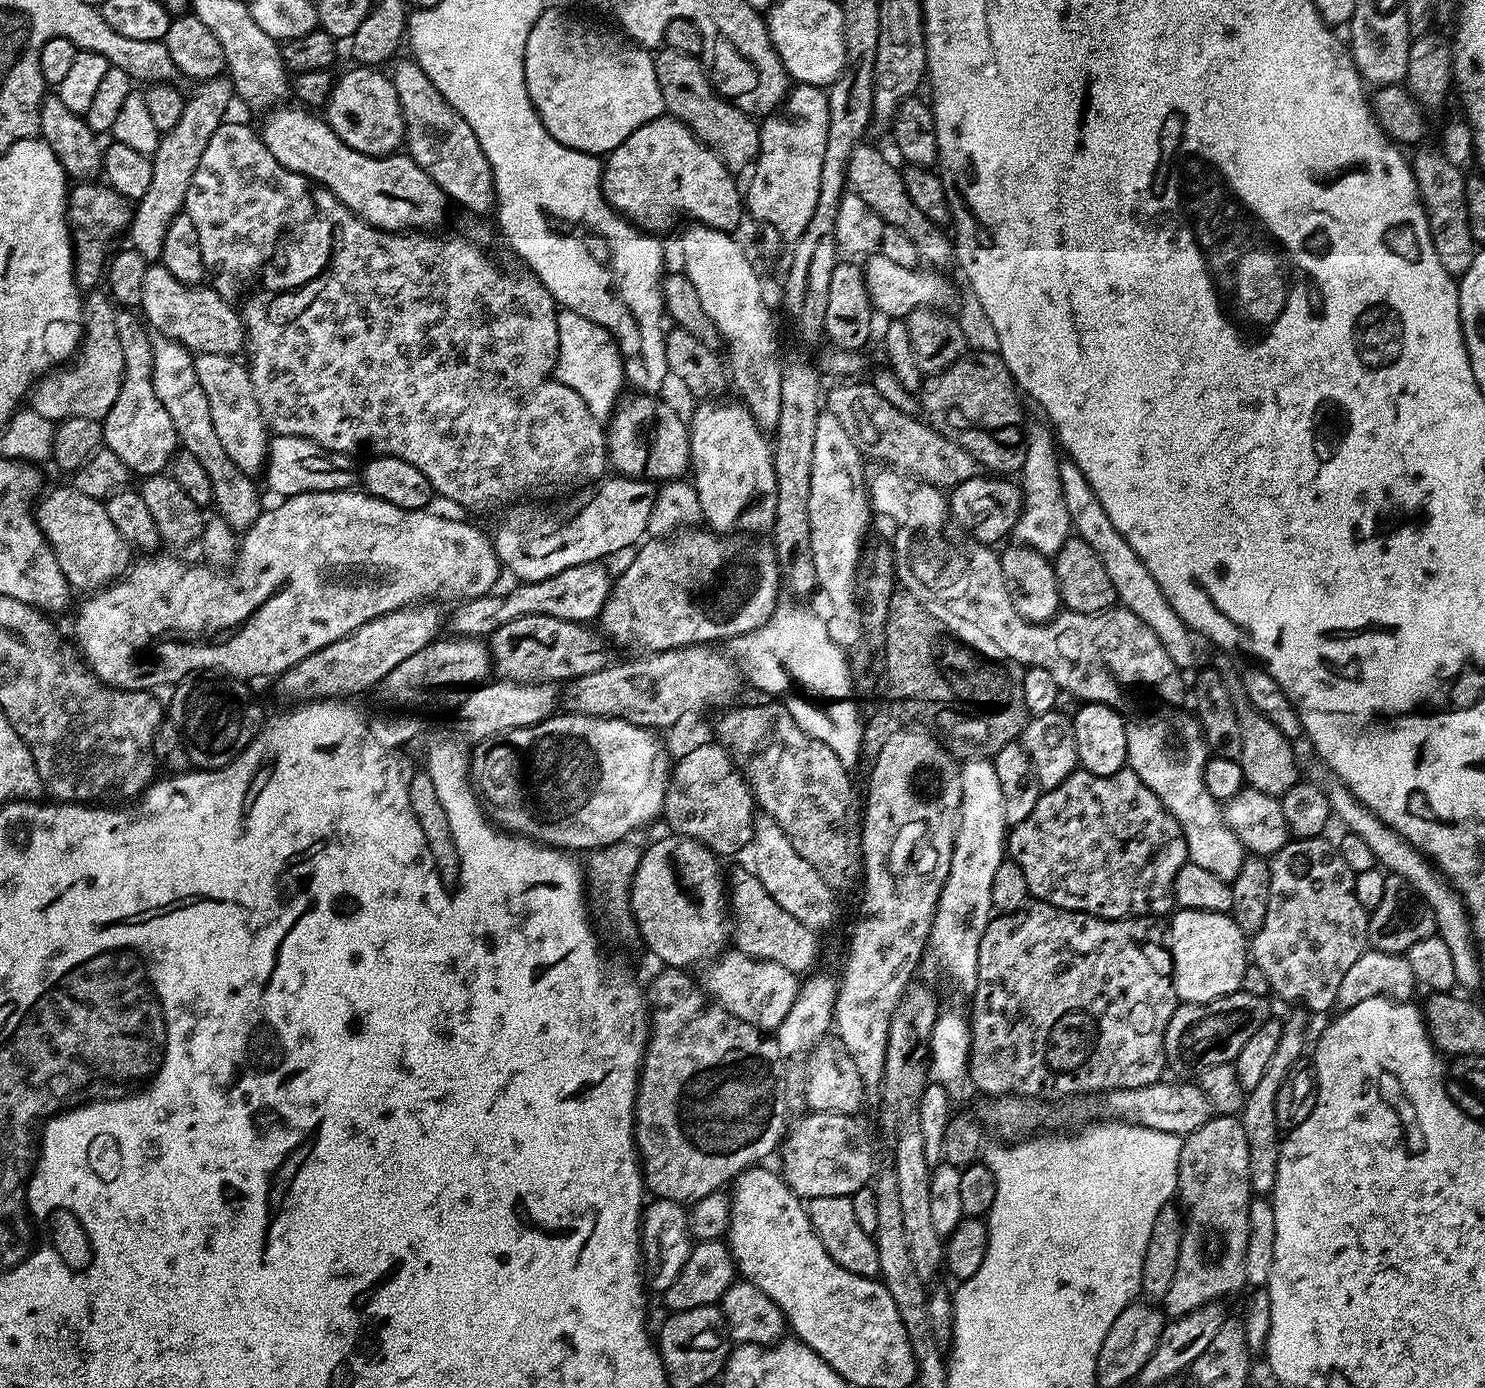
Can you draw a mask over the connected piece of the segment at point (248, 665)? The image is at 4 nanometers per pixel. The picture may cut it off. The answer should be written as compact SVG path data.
M363 490L307 492L281 499L279 503L277 508L265 507L260 517L248 527L247 532L243 533L238 544L236 562L231 565L229 572L211 566L187 568L186 565L180 564L176 556L148 554L140 558L144 560L137 559L116 583L109 584L107 588L81 599L84 601L81 602L80 609L72 620L71 639L96 677L104 684L109 684L111 688L125 688L131 692L156 690L159 684L175 686L193 674L204 674L209 670L237 678L249 678L248 676L279 678L286 670L295 668L298 662L302 662L302 658L310 658L310 654L322 650L322 646L330 646L330 642L338 642L338 638L346 638L346 634L358 630L358 626L370 622L376 616L390 614L400 608L411 608L421 602L435 601L437 599L435 596L441 596L444 600L454 600L453 602L487 596L497 587L496 579L499 578L500 572L502 573L502 565L500 559L496 557L496 550L489 533L487 536L482 529L475 528L464 520L435 516L432 510L415 512L399 508L376 496L369 496Z

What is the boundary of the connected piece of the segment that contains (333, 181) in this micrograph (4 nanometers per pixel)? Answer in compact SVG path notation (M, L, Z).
M304 106L284 108L276 112L260 128L258 135L264 141L270 154L290 171L307 177L313 185L321 184L340 204L345 204L353 212L357 221L383 228L386 232L403 232L405 230L436 230L448 212L450 201L448 195L418 166L418 162L407 154L391 156L367 156L342 142L338 134L328 125L327 119L320 120L315 111Z

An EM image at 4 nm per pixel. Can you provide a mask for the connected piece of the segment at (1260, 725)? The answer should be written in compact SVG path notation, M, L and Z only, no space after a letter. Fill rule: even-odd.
M1217 655L1214 667L1220 677L1226 682L1230 690L1230 698L1234 702L1234 710L1238 714L1238 726L1242 729L1242 754L1239 761L1242 766L1245 785L1249 788L1262 790L1262 794L1270 794L1274 797L1283 796L1290 786L1294 786L1301 779L1300 768L1296 765L1296 752L1293 741L1277 730L1269 720L1250 702L1250 698L1244 689L1244 678L1241 669L1236 669L1236 664L1231 655Z

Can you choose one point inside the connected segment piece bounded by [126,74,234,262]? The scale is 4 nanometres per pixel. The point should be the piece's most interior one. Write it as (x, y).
(173, 165)

